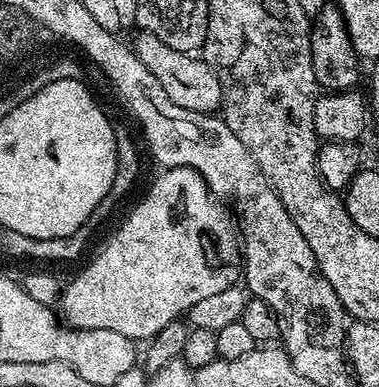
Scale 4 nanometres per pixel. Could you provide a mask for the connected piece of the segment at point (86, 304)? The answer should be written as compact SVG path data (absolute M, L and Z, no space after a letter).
M170 167L160 173L146 189L145 196L130 209L121 228L102 245L101 252L70 283L64 284L59 315L68 326L111 329L134 341L150 341L169 322L180 320L183 313L188 313L191 305L234 286L242 278L239 232L230 208L209 192L195 169Z

